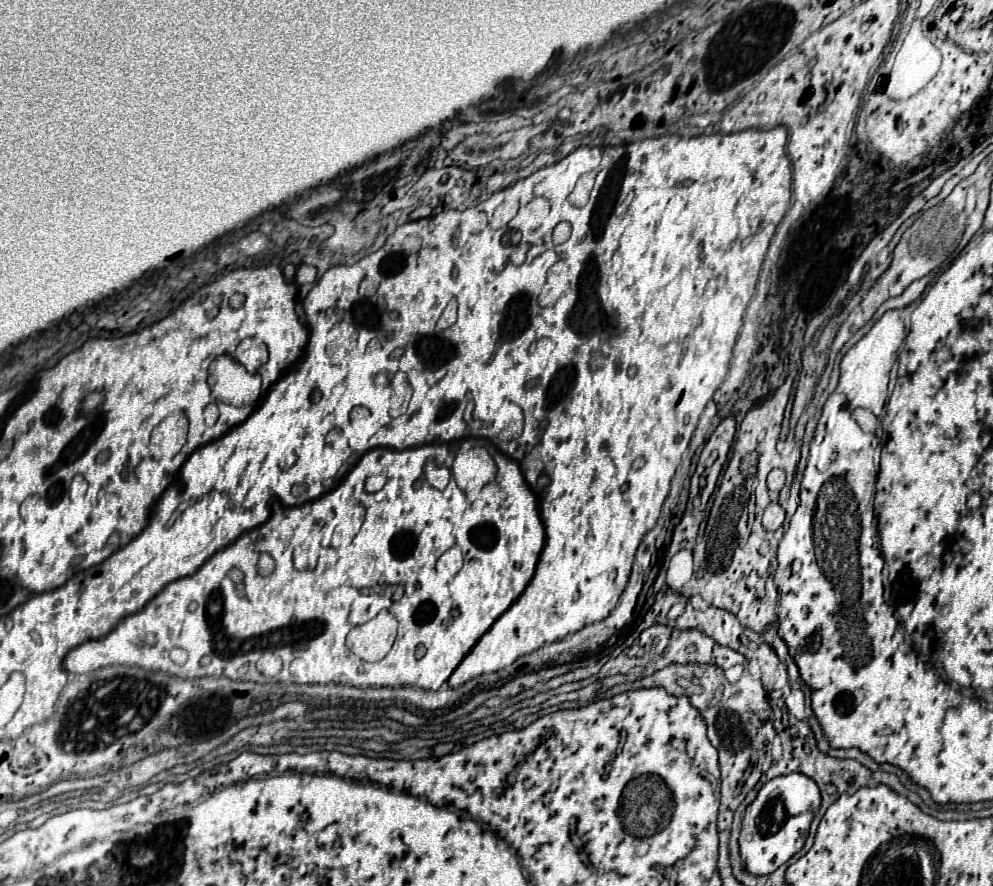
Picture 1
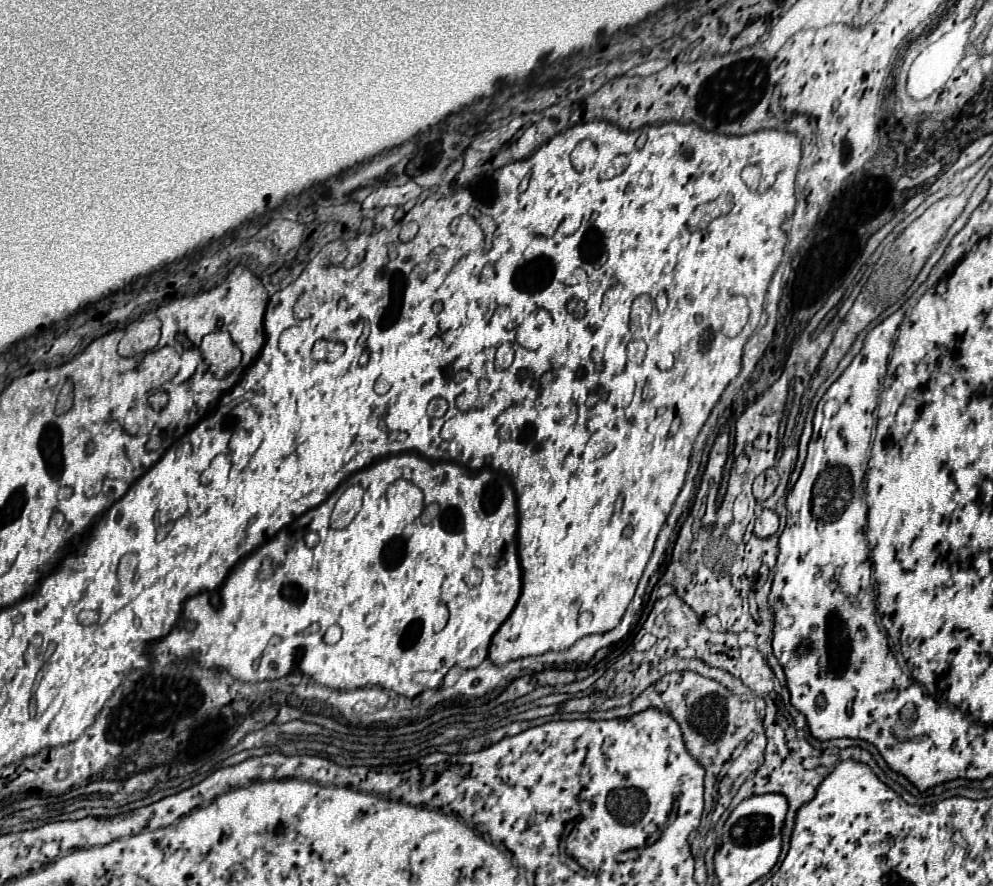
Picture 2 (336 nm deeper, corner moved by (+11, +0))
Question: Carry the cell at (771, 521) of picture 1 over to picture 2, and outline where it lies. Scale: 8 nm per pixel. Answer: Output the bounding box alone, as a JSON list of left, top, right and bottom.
[754,510,778,538]

